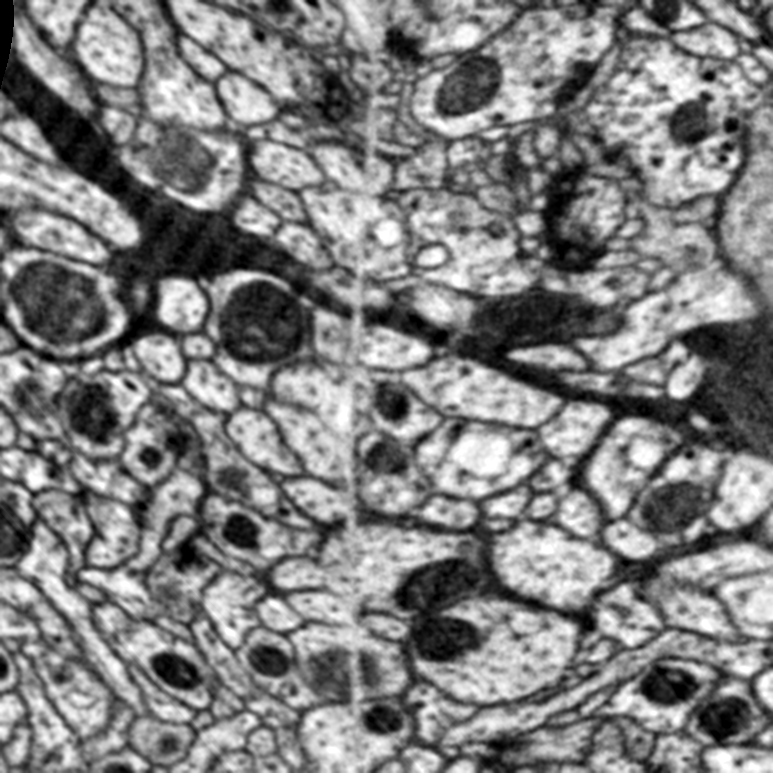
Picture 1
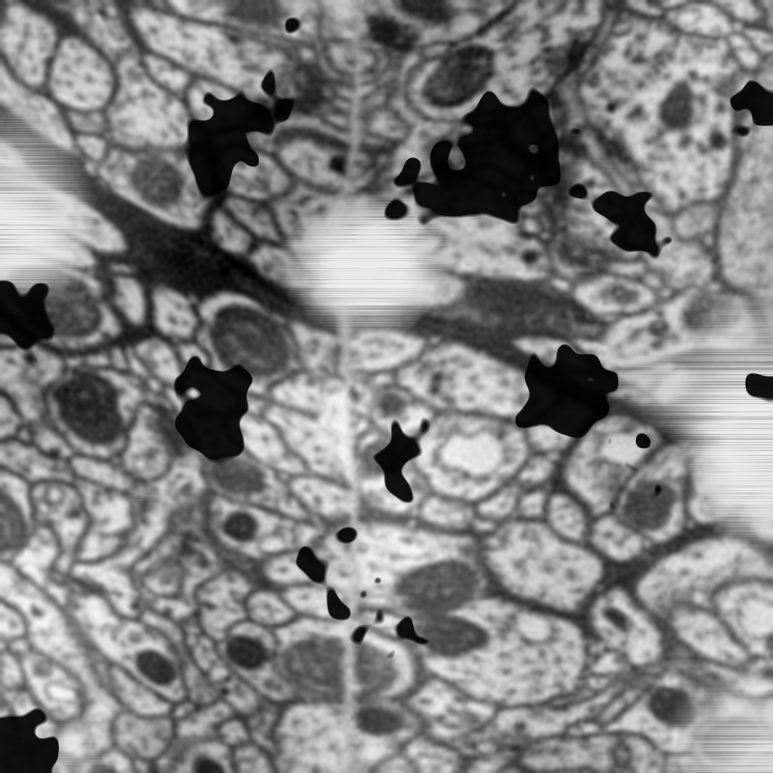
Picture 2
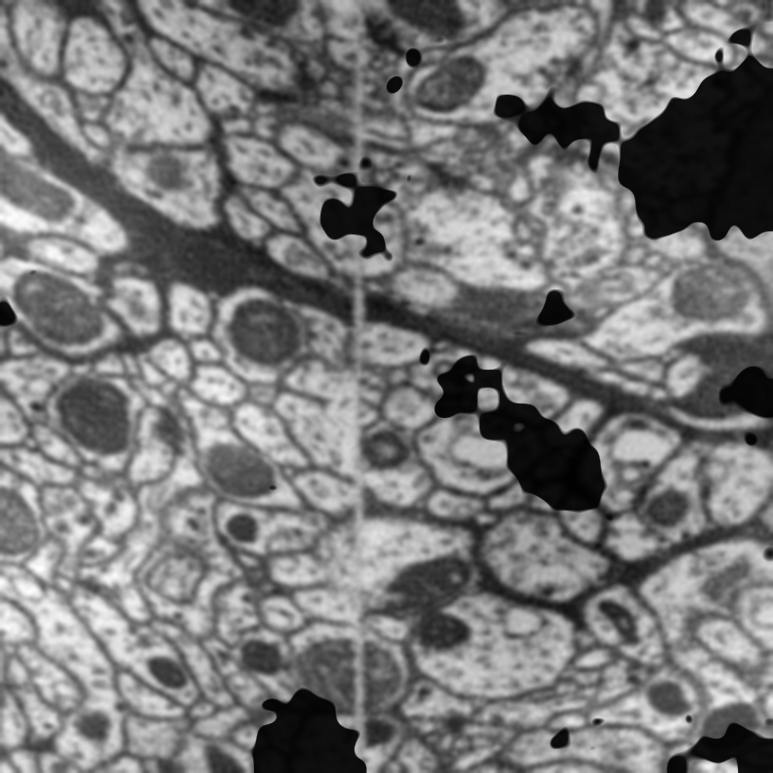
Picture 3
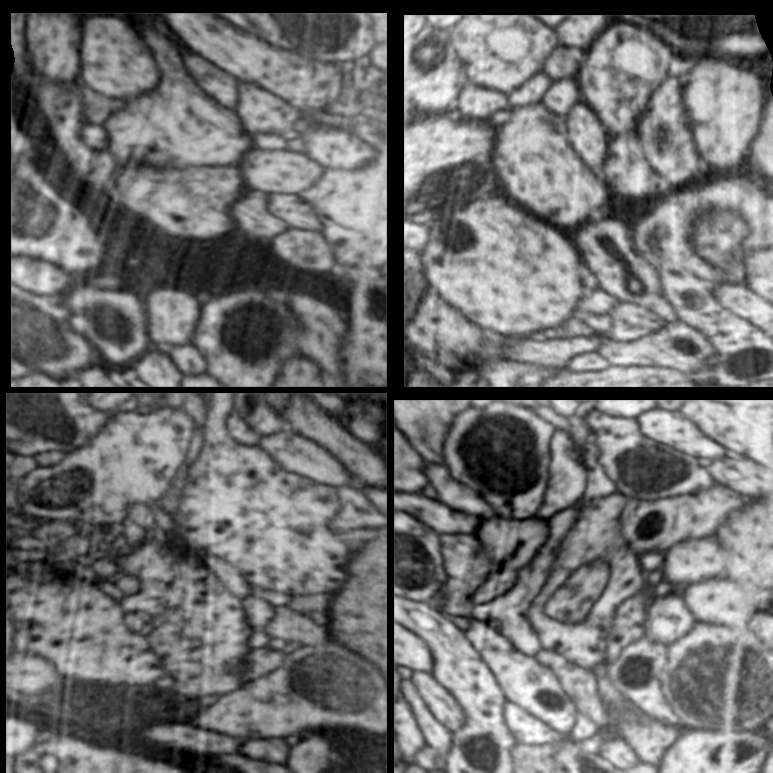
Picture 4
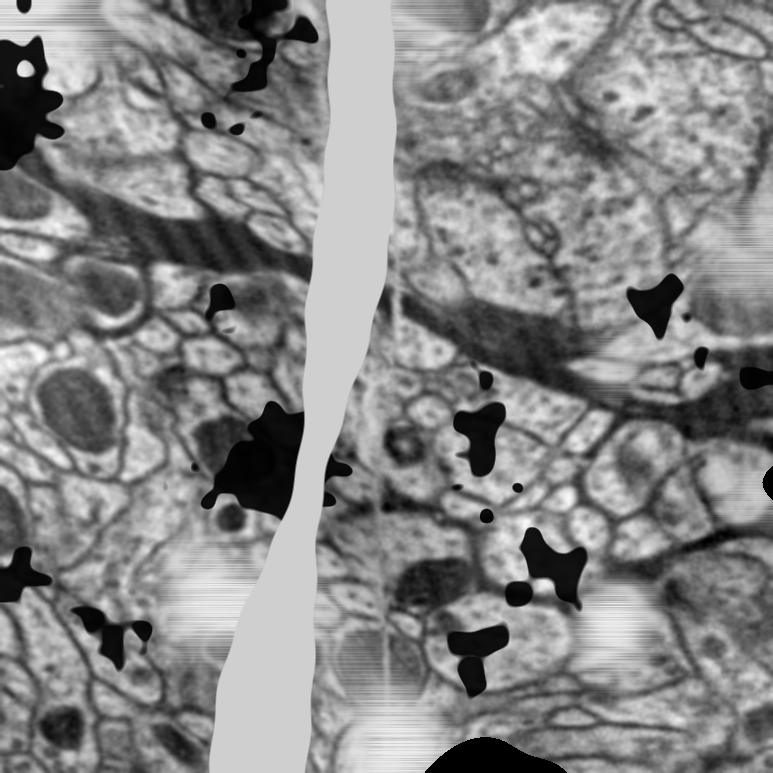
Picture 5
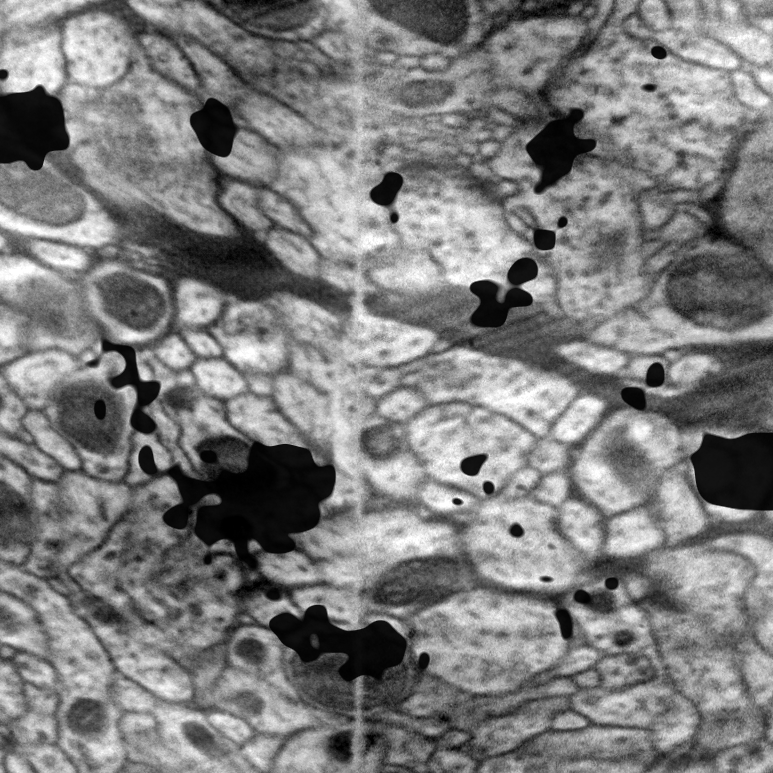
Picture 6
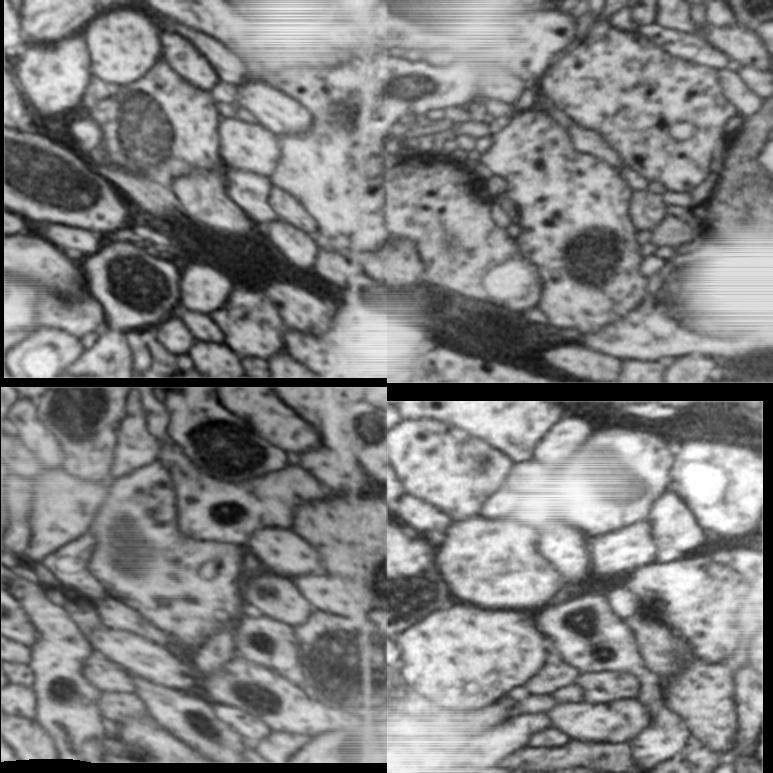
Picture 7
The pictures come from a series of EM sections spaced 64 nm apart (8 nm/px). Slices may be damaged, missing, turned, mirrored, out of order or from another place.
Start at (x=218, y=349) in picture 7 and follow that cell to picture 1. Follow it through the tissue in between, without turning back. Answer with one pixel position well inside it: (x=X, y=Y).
(x=203, y=380)

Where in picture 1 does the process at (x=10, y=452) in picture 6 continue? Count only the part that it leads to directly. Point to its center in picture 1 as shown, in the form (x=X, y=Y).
(x=33, y=471)

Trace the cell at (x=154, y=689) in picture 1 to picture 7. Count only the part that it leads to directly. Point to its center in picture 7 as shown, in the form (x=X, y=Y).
(x=109, y=677)

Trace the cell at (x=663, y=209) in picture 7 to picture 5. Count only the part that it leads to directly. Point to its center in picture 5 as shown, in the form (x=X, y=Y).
(x=684, y=217)

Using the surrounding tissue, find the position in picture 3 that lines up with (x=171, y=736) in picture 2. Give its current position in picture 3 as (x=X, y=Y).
(x=188, y=741)

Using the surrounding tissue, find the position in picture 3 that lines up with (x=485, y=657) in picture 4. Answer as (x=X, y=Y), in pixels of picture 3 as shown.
(x=92, y=625)

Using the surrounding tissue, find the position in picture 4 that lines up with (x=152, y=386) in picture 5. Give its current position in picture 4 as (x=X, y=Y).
(x=574, y=425)

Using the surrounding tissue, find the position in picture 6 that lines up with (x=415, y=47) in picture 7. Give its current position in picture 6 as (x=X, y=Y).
(x=410, y=53)

